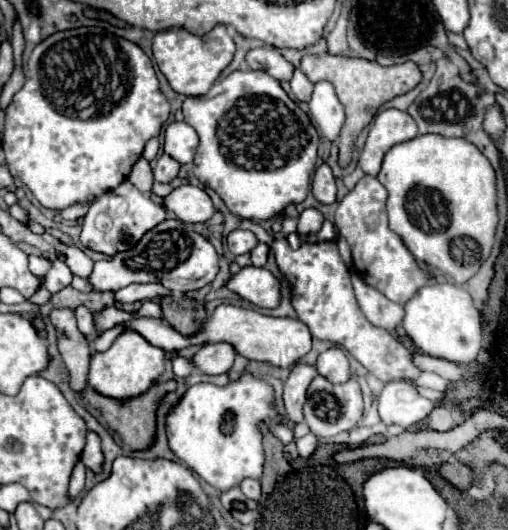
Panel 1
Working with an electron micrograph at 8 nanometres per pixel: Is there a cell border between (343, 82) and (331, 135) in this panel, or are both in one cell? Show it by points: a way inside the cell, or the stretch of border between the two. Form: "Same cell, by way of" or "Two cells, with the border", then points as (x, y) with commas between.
Two cells, with the border (315, 84), (320, 81), (329, 81), (334, 86), (337, 98), (344, 106), (345, 123), (336, 144)

